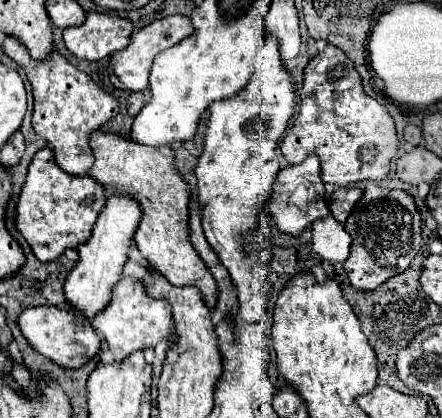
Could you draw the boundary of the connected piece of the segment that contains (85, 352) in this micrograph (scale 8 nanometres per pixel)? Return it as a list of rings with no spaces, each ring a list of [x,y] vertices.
[[[40,305],[40,307],[28,307],[24,313],[18,317],[18,327],[24,333],[24,337],[30,341],[30,345],[40,351],[44,357],[52,359],[54,363],[70,369],[78,369],[86,365],[92,357],[96,357],[100,349],[100,339],[92,327],[82,327],[70,311],[60,309],[60,307],[50,307],[50,305]]]

